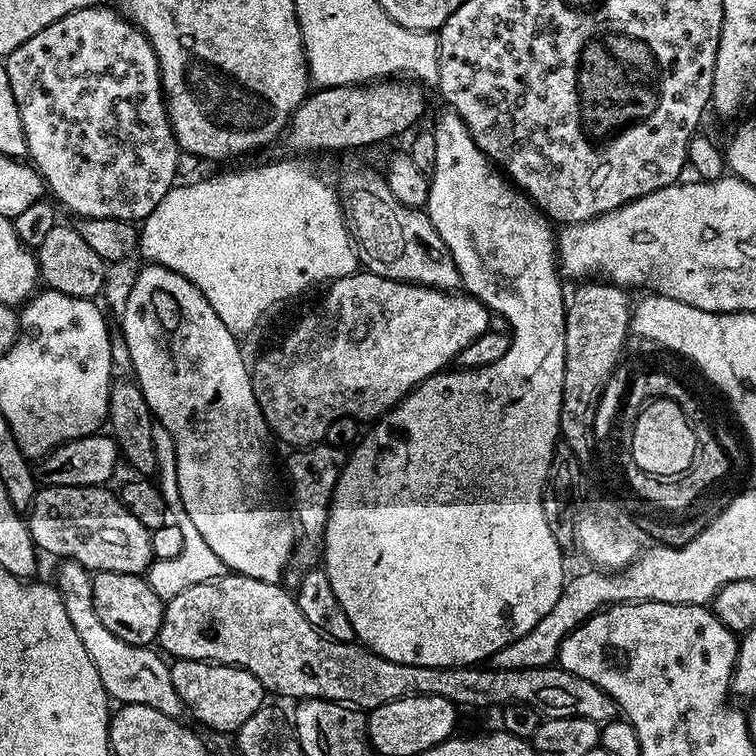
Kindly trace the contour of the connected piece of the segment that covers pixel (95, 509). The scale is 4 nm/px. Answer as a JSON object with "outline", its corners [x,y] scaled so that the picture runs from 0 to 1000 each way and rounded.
{"outline":[[[65,640],[49,649],[42,660],[42,669],[34,679],[37,700],[49,726],[54,731],[65,730],[79,741],[97,741],[115,751],[118,757],[149,757],[151,759],[177,759],[184,762],[194,758],[196,750],[204,743],[201,734],[201,706],[198,700],[188,696],[167,669],[161,669],[157,655],[152,649],[142,651],[138,643],[82,643]]]}

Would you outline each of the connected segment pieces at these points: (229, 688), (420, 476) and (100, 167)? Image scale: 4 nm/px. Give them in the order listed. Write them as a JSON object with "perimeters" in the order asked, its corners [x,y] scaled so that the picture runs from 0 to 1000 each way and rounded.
{"perimeters":[[[[229,872],[225,882],[230,913],[235,913],[235,923],[241,923],[247,946],[254,946],[280,968],[311,971],[331,944],[351,935],[352,911],[331,886],[307,878],[278,878],[272,873]]],[[[597,146],[589,149],[589,153],[578,156],[577,169],[570,171],[579,204],[577,218],[569,229],[563,279],[601,341],[612,385],[638,398],[647,414],[669,421],[675,435],[675,454],[669,468],[664,468],[664,474],[659,474],[659,479],[653,479],[643,489],[589,489],[563,500],[501,552],[488,571],[485,567],[478,575],[456,607],[455,618],[450,620],[450,631],[439,649],[439,663],[434,667],[434,684],[426,710],[426,750],[437,765],[437,775],[442,775],[442,787],[447,796],[452,796],[452,807],[458,807],[458,817],[463,817],[463,828],[468,828],[471,847],[481,856],[491,857],[505,870],[516,870],[521,876],[537,876],[548,881],[612,884],[649,874],[651,866],[659,860],[675,854],[675,849],[706,833],[706,828],[712,828],[712,823],[717,823],[722,812],[728,812],[749,771],[747,731],[738,722],[720,679],[720,639],[725,635],[730,602],[741,577],[741,538],[746,515],[743,499],[749,479],[749,386],[746,392],[746,381],[741,377],[743,361],[735,336],[738,312],[725,287],[657,226],[651,213],[622,183],[611,156],[606,156]]],[[[142,8],[98,13],[87,19],[87,24],[77,24],[77,29],[66,29],[61,40],[50,40],[45,50],[29,56],[24,66],[19,66],[8,75],[3,89],[13,103],[13,119],[19,124],[19,135],[24,135],[24,151],[29,156],[29,172],[37,189],[37,206],[58,238],[62,253],[70,254],[67,258],[73,269],[81,276],[91,275],[101,288],[112,291],[151,288],[152,291],[188,294],[201,282],[204,272],[209,272],[209,267],[220,262],[220,257],[234,242],[233,221],[238,217],[241,197],[233,189],[233,179],[228,176],[228,164],[222,160],[222,140],[217,136],[217,115],[212,112],[212,89],[209,77],[204,71],[204,61],[198,61],[190,41],[180,36],[155,12],[153,16]]]]}

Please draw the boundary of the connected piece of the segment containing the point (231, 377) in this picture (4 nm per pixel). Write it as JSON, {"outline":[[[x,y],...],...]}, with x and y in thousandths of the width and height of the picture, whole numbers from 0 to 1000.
{"outline":[[[196,347],[189,352],[192,354],[176,368],[175,377],[169,381],[169,393],[164,397],[161,438],[165,442],[167,458],[171,459],[172,471],[176,475],[176,484],[180,491],[177,501],[184,508],[202,552],[212,557],[214,563],[220,563],[230,579],[235,660],[238,660],[239,669],[243,671],[245,679],[242,681],[251,690],[257,690],[262,706],[267,706],[267,712],[272,712],[272,722],[278,722],[278,728],[283,728],[283,733],[288,733],[288,738],[294,738],[298,753],[303,758],[341,765],[347,770],[357,770],[358,772],[370,772],[373,767],[370,761],[374,759],[376,750],[378,753],[382,750],[389,734],[389,726],[394,718],[394,704],[390,697],[381,698],[381,688],[384,693],[382,673],[380,677],[365,663],[365,640],[360,636],[360,598],[354,594],[357,567],[347,542],[341,537],[341,526],[336,526],[333,495],[329,483],[327,480],[323,483],[323,471],[317,467],[319,451],[302,435],[299,426],[294,426],[294,421],[288,421],[288,415],[283,415],[283,405],[278,405],[278,399],[272,399],[267,384],[262,384],[262,378],[257,378],[257,373],[251,373],[241,362],[235,362],[213,349]]]}

